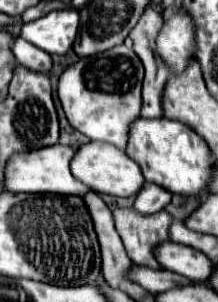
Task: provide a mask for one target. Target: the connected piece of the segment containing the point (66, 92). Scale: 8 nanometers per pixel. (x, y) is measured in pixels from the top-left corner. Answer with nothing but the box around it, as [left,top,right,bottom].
[58,44,144,150]

